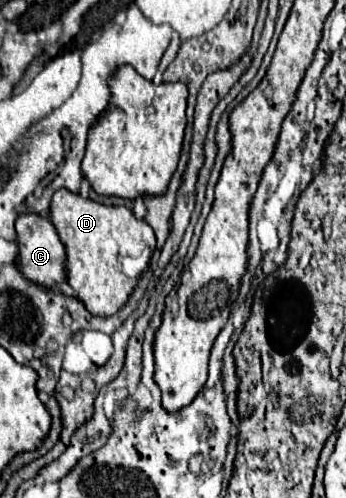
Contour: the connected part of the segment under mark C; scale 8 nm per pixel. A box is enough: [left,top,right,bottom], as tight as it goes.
[16,213,68,287]

